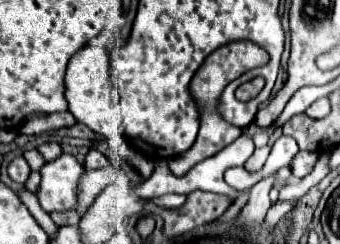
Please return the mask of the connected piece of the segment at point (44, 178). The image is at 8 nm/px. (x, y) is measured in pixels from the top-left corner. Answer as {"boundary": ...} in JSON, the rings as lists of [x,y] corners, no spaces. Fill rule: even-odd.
{"boundary":[[[61,154],[57,160],[45,164],[40,170],[41,182],[38,200],[47,213],[74,210],[77,204],[75,188],[85,168],[71,156]]]}

